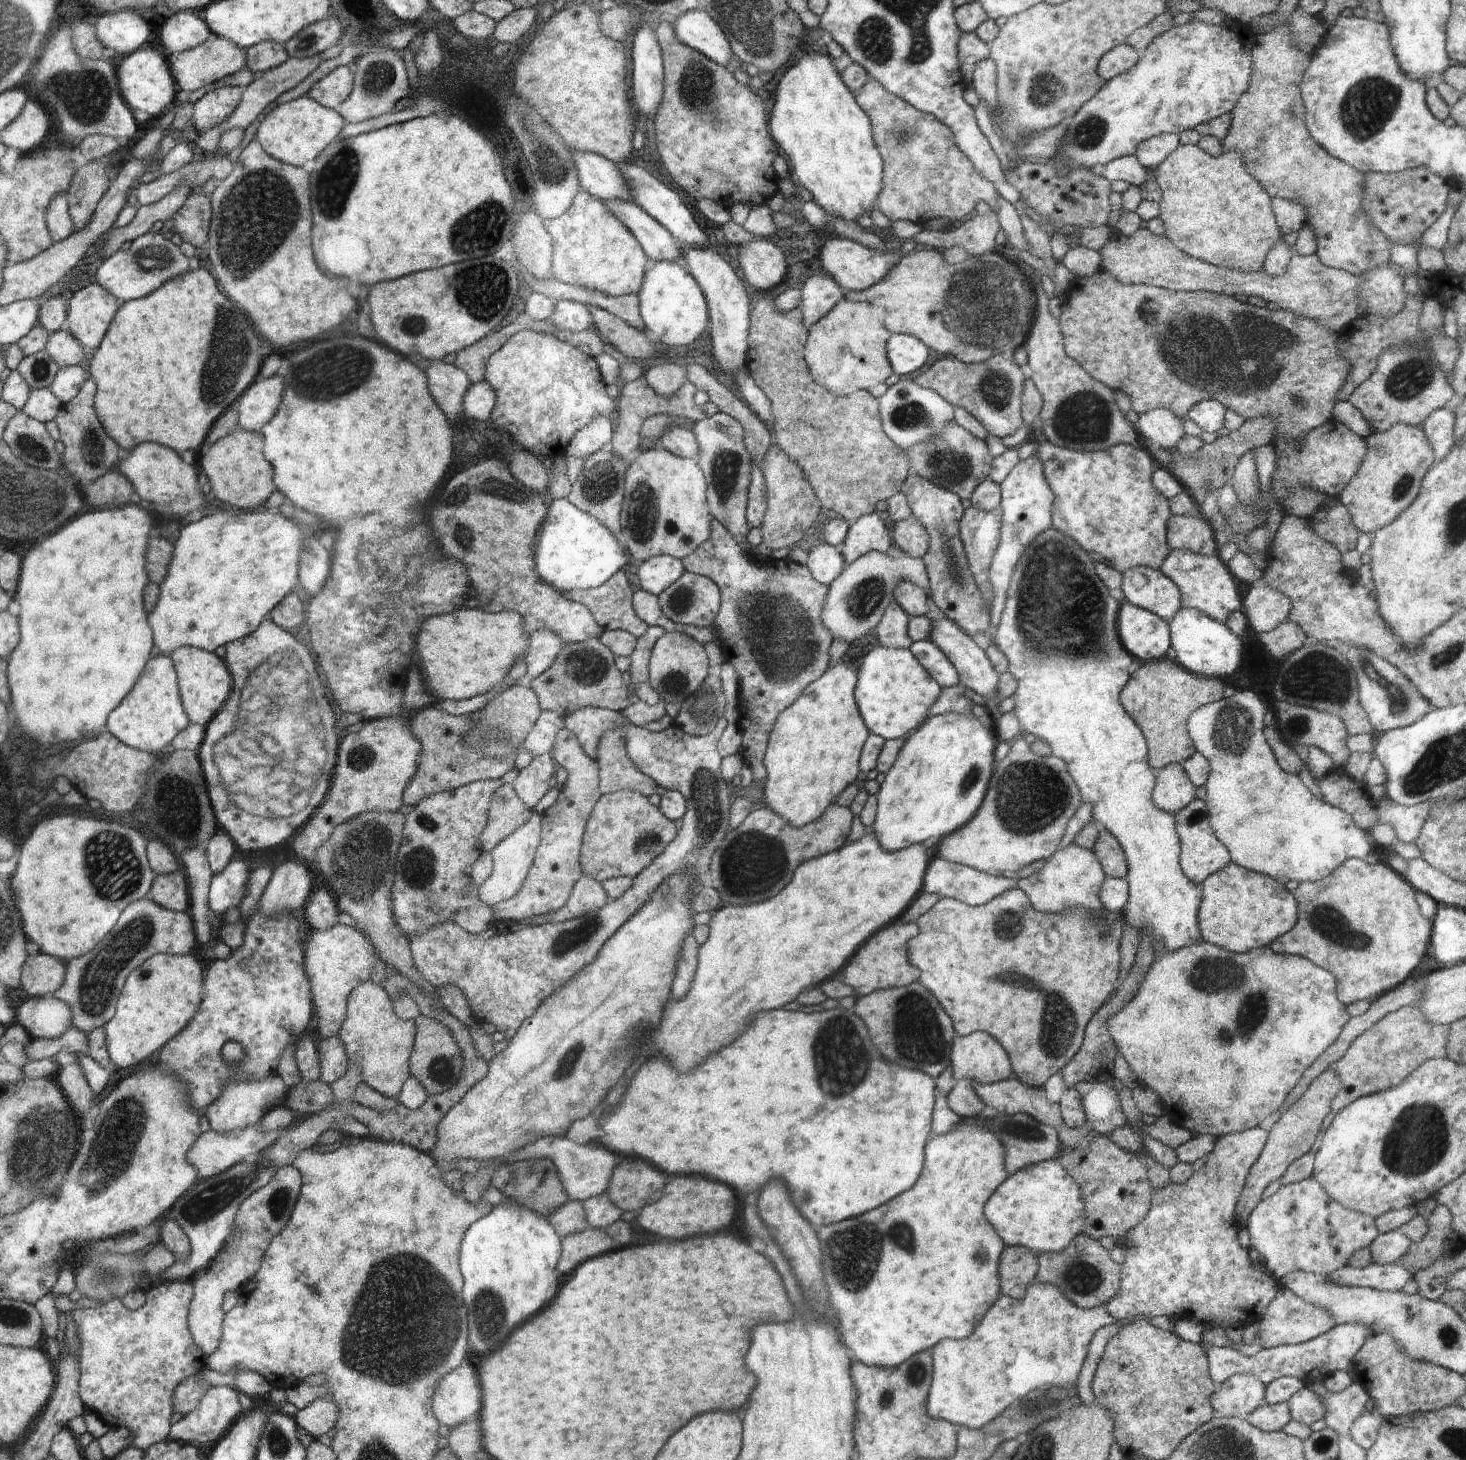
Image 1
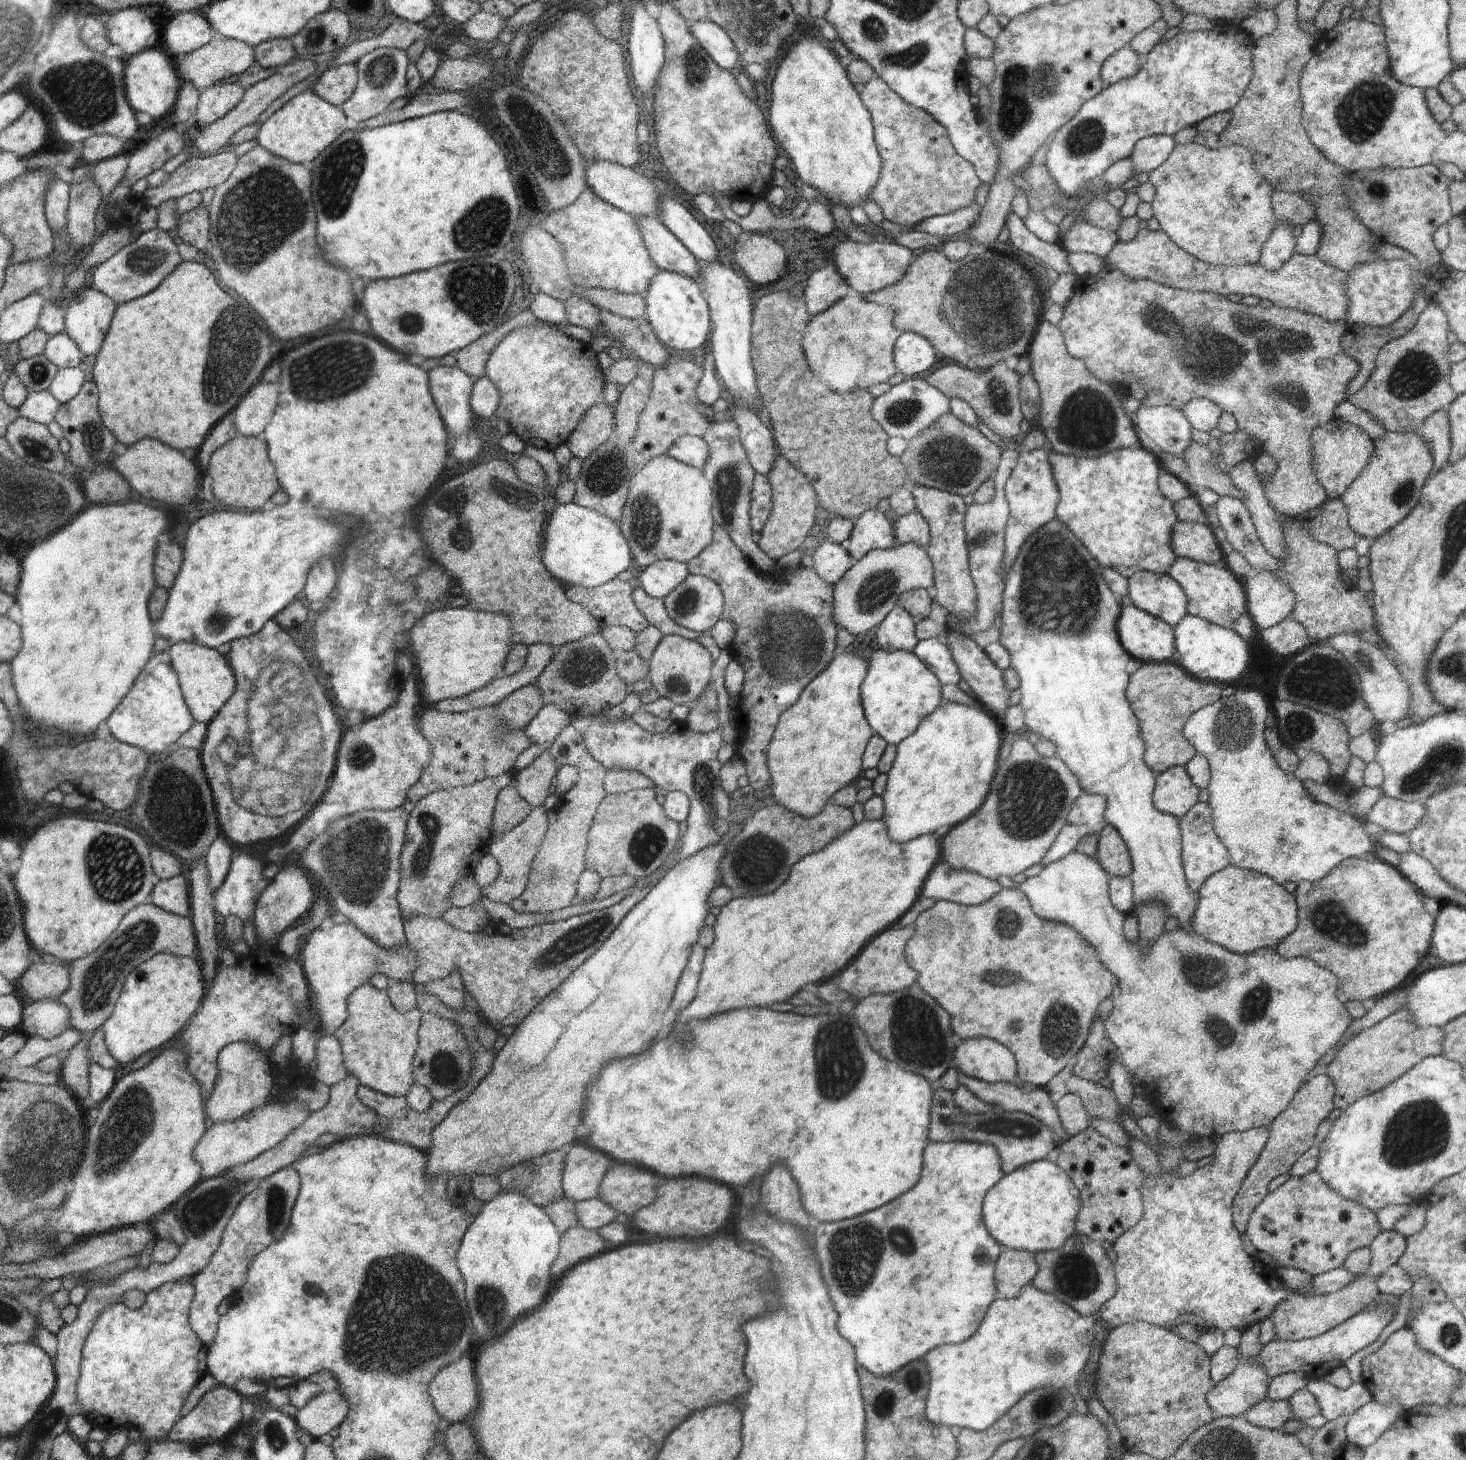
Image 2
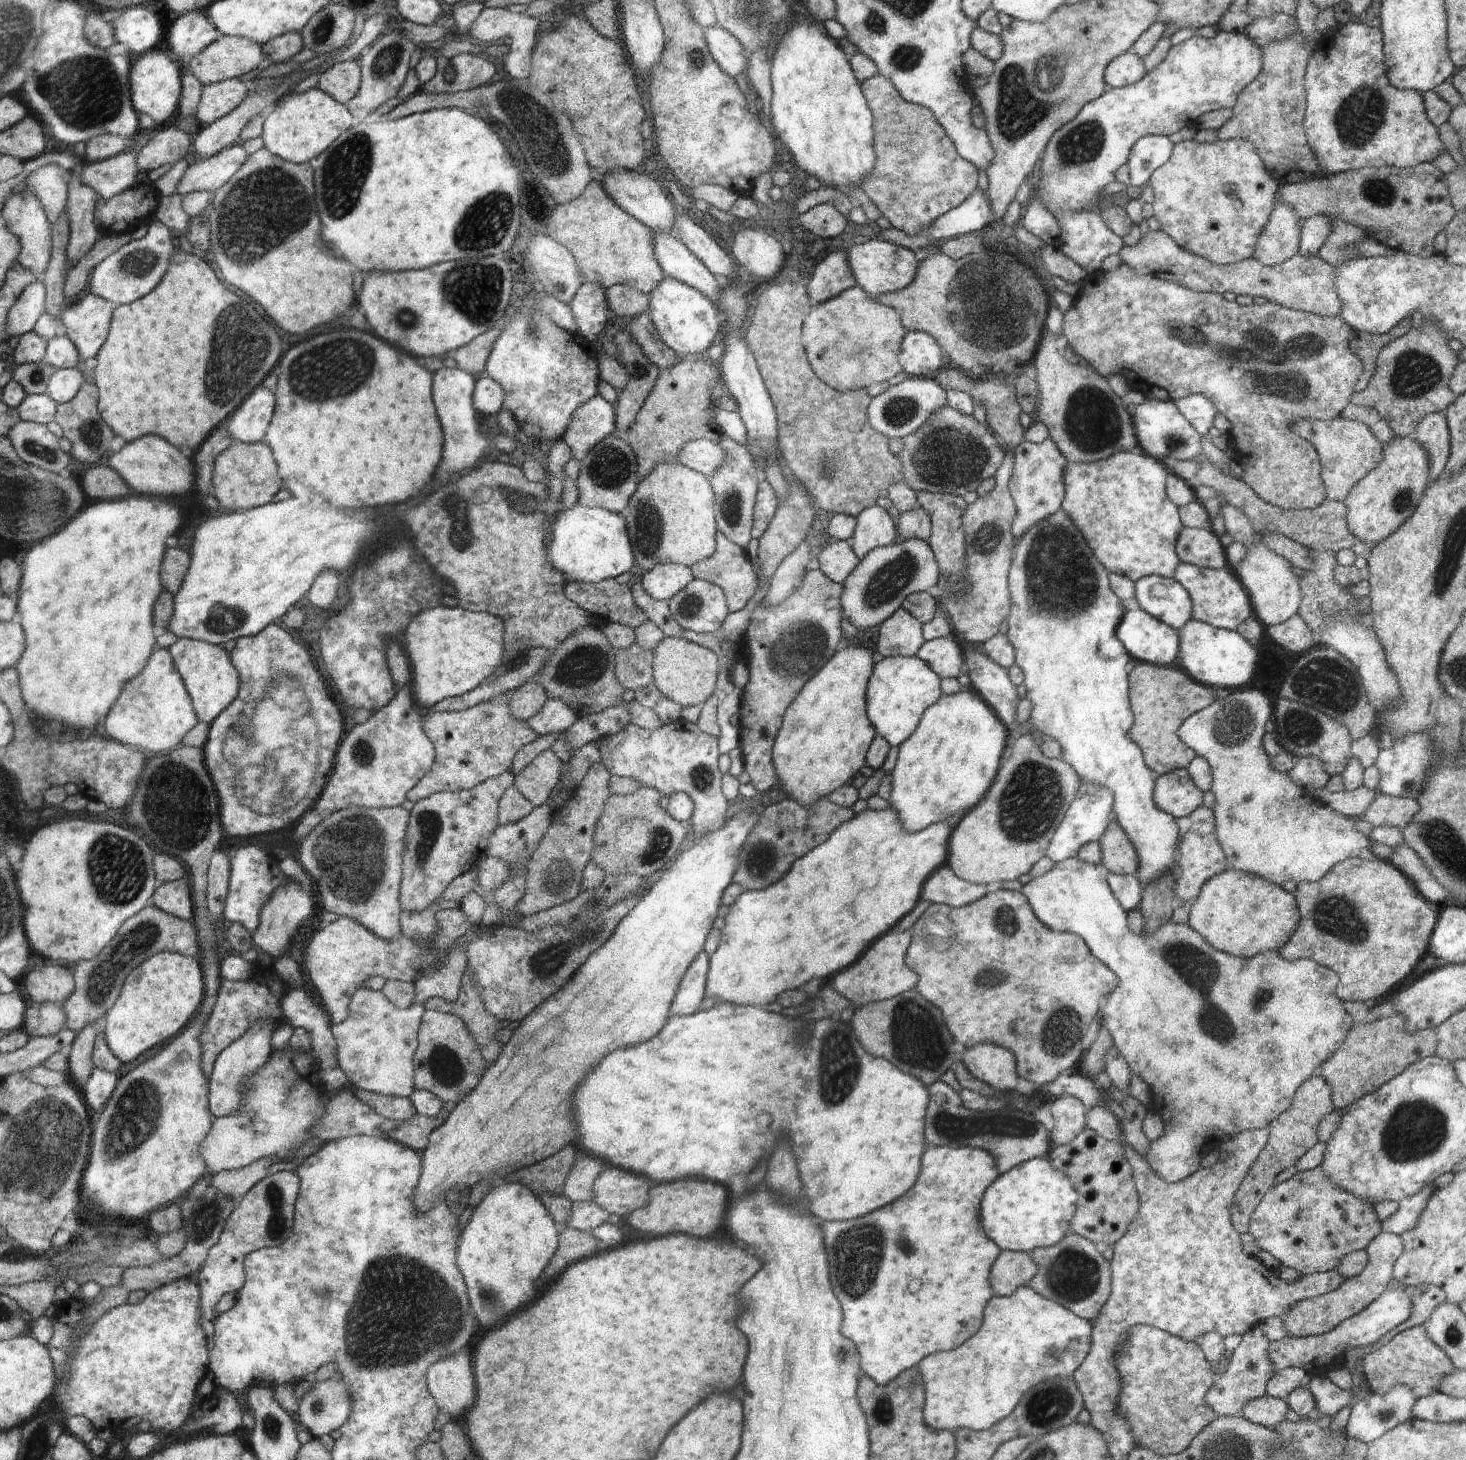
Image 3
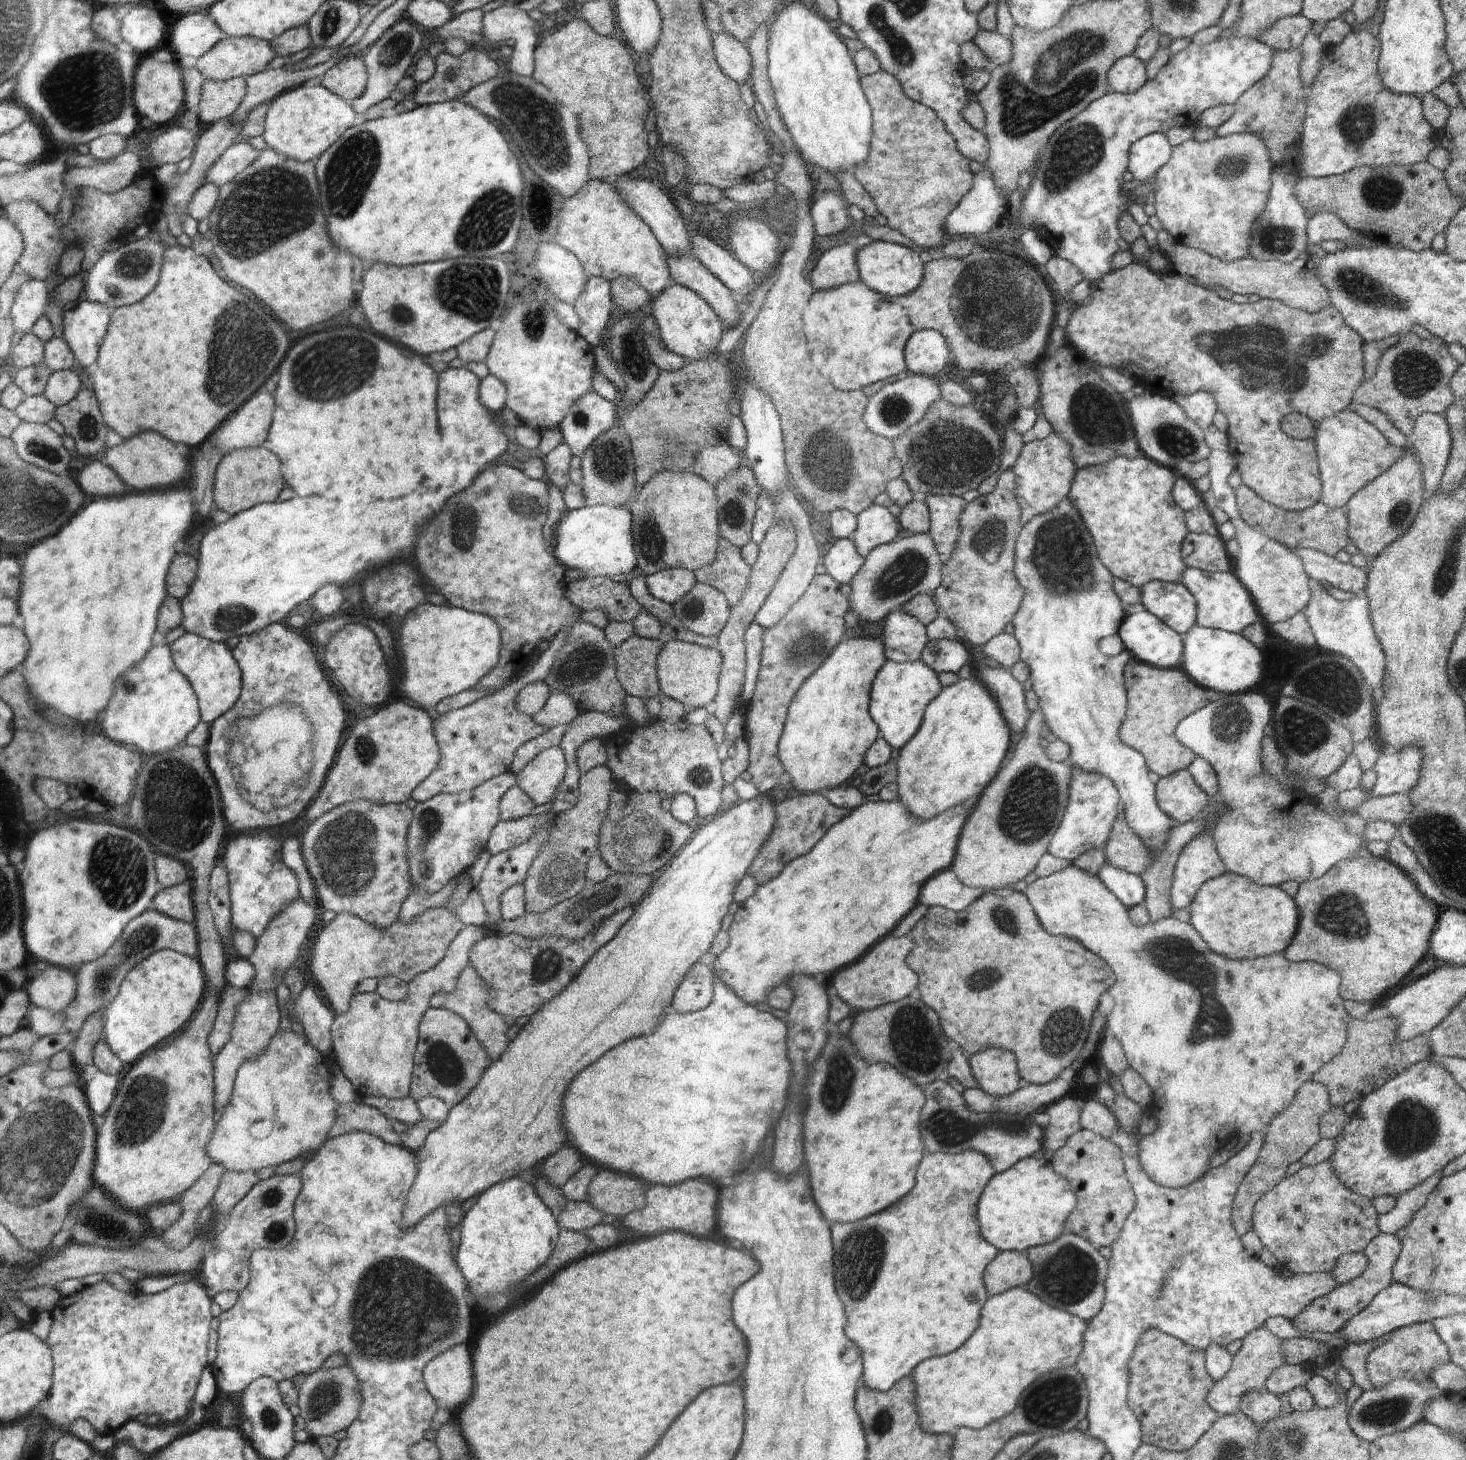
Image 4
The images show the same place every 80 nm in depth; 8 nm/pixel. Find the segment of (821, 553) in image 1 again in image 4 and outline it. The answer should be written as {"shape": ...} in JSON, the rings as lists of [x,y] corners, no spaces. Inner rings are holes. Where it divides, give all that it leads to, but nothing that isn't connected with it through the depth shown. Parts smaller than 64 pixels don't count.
{"shape":[[[838,539],[828,552],[823,554],[820,564],[821,570],[828,573],[836,582],[849,585],[865,562],[854,540]]]}

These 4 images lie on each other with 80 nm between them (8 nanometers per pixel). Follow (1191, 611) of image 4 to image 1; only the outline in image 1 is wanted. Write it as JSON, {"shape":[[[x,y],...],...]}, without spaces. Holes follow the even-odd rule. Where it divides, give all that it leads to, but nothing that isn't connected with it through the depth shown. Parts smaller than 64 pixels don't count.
{"shape":[[[1145,566],[1129,568],[1123,574],[1121,589],[1124,600],[1157,614],[1166,622],[1182,607],[1179,588],[1159,569]]]}

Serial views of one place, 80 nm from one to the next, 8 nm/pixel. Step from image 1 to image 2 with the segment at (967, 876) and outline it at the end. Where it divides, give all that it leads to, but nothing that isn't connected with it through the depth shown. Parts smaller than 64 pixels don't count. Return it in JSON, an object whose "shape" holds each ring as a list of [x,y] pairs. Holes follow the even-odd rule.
{"shape":[[[940,860],[931,868],[924,883],[923,893],[935,901],[979,905],[997,895],[1004,887],[998,881],[981,874],[952,868]]]}

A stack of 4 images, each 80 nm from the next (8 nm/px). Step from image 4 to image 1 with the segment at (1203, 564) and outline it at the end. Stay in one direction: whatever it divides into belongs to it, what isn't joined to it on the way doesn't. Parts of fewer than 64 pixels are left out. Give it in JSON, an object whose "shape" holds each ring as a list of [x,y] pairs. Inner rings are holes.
{"shape":[[[1172,515],[1167,522],[1167,541],[1170,550],[1182,549],[1206,556],[1218,555],[1214,528],[1203,516]]]}

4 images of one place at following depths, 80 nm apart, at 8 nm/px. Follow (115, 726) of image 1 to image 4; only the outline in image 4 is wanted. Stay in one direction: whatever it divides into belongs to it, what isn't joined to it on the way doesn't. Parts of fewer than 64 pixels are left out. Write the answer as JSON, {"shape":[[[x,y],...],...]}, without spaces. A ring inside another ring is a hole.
{"shape":[[[156,645],[148,651],[148,660],[119,676],[112,708],[104,712],[102,728],[112,740],[136,746],[146,754],[160,753],[160,750],[184,744],[185,738],[202,720],[199,701],[191,681],[174,664],[172,651],[168,645]]]}

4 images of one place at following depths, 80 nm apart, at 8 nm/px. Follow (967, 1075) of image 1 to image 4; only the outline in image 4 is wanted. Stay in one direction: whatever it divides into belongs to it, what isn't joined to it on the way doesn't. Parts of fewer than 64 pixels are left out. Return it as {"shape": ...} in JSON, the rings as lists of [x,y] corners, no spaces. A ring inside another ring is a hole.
{"shape":[[[985,1048],[969,1060],[979,1087],[992,1096],[1003,1097],[1018,1090],[1018,1057],[1008,1049]]]}

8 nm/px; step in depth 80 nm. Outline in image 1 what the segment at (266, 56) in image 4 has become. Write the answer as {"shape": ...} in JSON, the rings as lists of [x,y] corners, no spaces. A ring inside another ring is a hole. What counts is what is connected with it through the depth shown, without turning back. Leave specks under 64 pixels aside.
{"shape":[[[214,34],[198,47],[175,56],[171,64],[171,72],[184,95],[194,92],[202,86],[208,86],[212,82],[215,83],[225,76],[230,76],[246,66],[246,50],[240,48],[236,43]]]}

